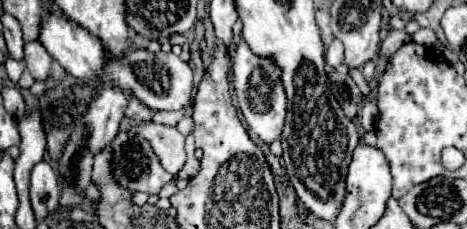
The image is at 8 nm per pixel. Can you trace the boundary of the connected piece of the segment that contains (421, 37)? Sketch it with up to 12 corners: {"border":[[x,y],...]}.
{"border":[[420,28],[412,34],[416,44],[432,46],[436,34],[430,28]]}

